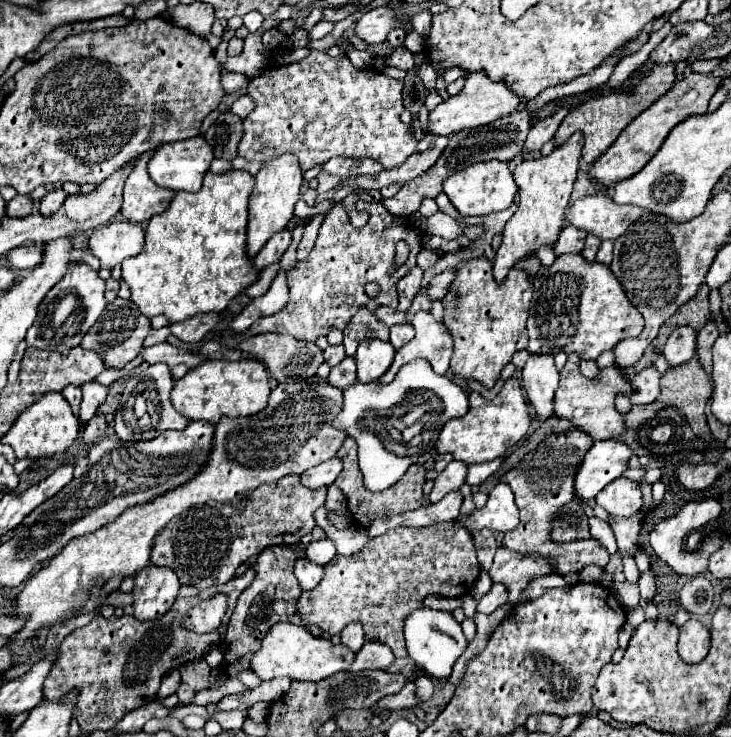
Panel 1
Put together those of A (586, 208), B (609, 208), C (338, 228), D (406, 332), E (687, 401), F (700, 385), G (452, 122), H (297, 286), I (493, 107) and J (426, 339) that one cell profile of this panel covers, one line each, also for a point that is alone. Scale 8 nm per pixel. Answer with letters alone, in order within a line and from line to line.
A B
C H
D
E F
G I
J

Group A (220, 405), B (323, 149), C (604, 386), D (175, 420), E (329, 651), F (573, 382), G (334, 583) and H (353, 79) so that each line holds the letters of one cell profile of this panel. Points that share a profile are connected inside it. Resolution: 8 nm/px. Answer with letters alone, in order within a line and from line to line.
A
B H
C F
D
E
G

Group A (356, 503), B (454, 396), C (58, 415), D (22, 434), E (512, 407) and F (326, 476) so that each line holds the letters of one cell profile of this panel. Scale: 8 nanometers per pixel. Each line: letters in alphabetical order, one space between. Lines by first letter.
A
B
C D
E
F

